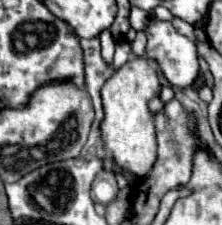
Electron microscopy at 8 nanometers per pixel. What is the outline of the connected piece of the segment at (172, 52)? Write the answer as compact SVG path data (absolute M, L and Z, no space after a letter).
M152 18L148 28L146 56L156 60L164 78L176 88L188 88L198 76L198 52L196 44L174 30L170 22Z

